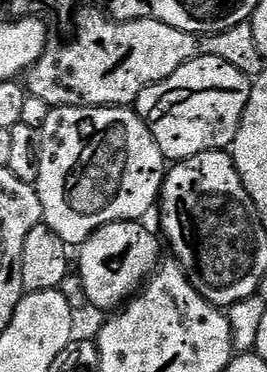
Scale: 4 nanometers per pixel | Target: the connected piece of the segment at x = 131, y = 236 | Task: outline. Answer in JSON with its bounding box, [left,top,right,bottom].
[76,220,160,309]

